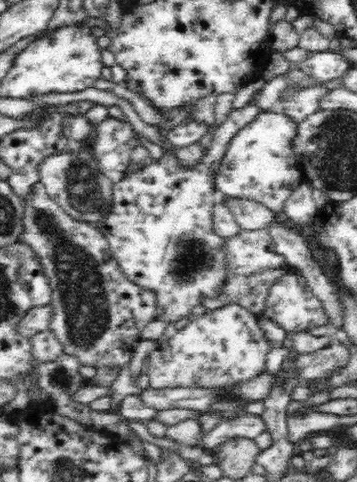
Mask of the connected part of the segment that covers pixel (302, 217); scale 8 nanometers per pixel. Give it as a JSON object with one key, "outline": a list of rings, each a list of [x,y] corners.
{"outline":[[[303,179],[292,194],[284,200],[282,210],[296,224],[304,225],[316,216],[318,206],[313,200],[313,188],[307,179]]]}

